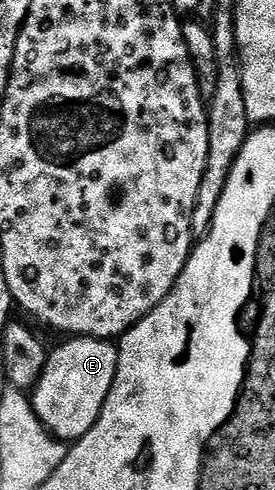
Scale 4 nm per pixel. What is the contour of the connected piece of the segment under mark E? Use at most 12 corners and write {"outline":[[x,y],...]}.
{"outline":[[69,337],[31,392],[37,419],[76,441],[95,425],[118,344]]}

